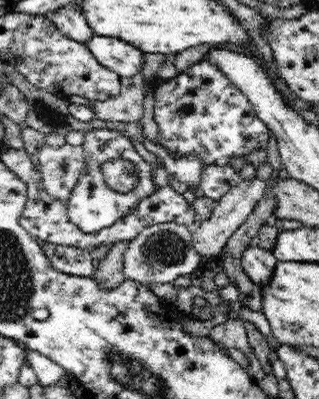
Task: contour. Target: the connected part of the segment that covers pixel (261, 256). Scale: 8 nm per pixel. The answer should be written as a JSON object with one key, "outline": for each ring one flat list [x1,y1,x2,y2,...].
{"outline":[[249,245,243,250,241,260,243,270,259,288,270,281,269,278,278,264,272,251,265,250,261,245]]}

